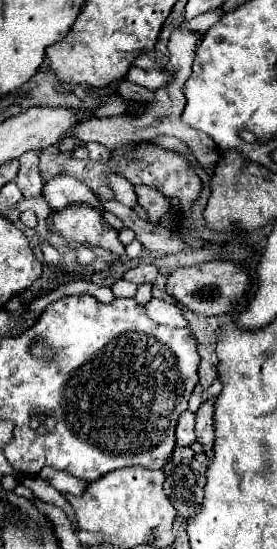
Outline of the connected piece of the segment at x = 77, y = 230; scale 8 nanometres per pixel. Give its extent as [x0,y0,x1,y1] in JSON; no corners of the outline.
[48,203,124,255]

